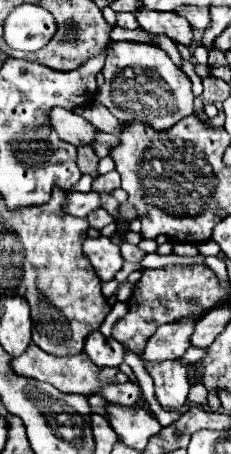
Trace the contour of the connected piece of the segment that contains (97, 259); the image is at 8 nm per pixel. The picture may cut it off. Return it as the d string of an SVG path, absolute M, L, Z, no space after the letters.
M99 236L99 238L87 238L83 244L85 258L89 260L91 268L97 272L97 276L107 282L113 280L115 274L123 266L123 258L119 252L119 246L113 244L109 238Z

